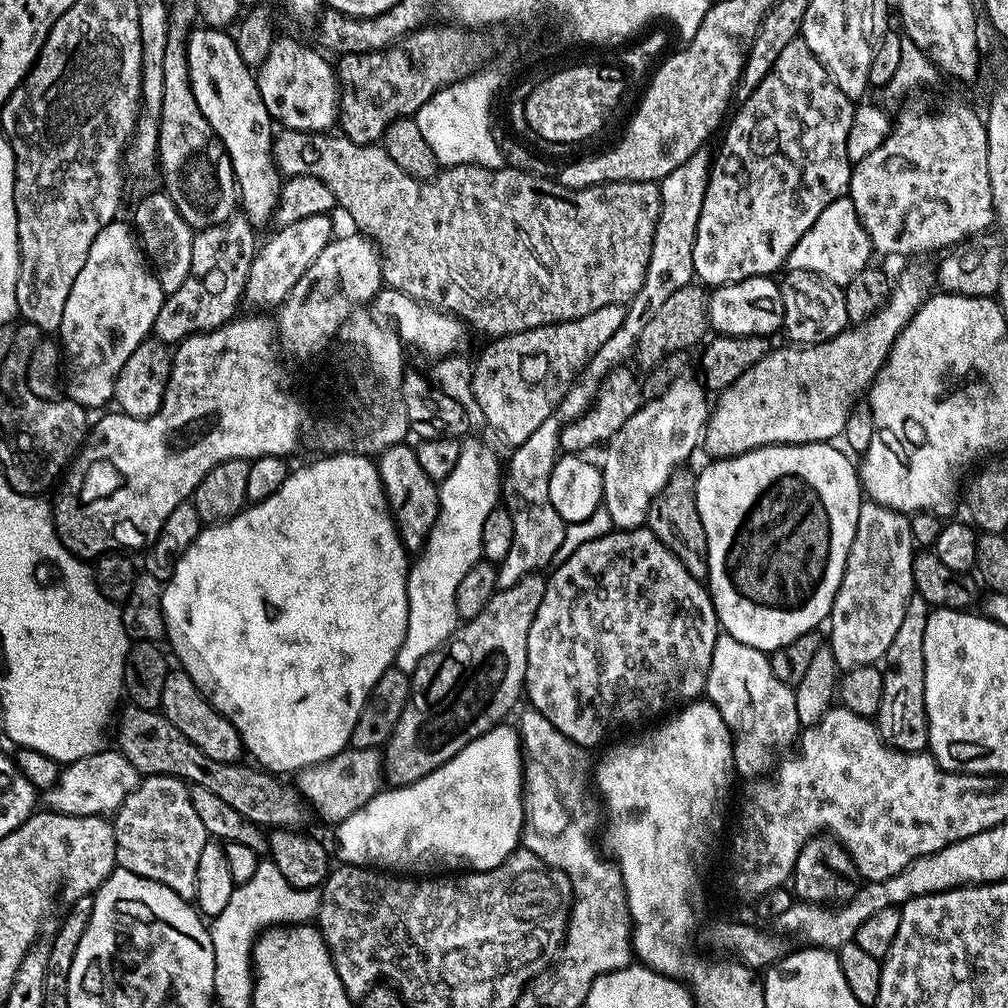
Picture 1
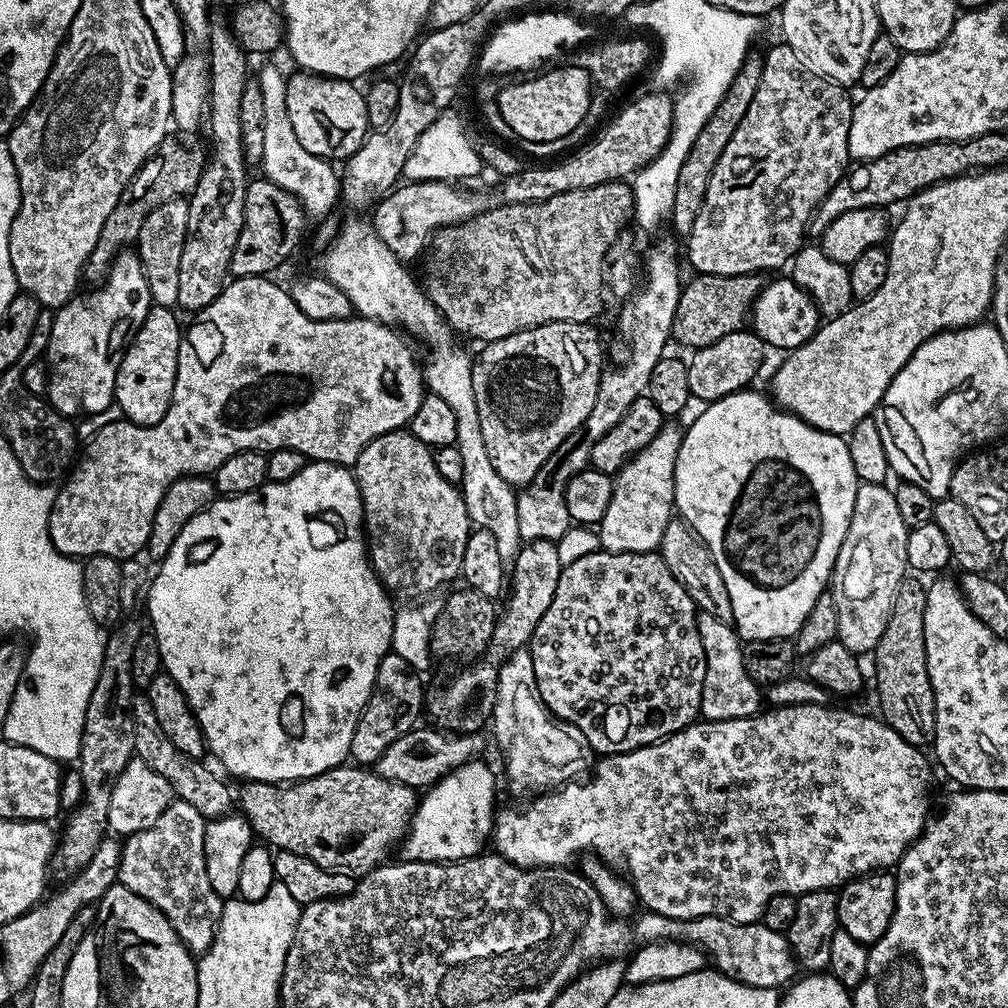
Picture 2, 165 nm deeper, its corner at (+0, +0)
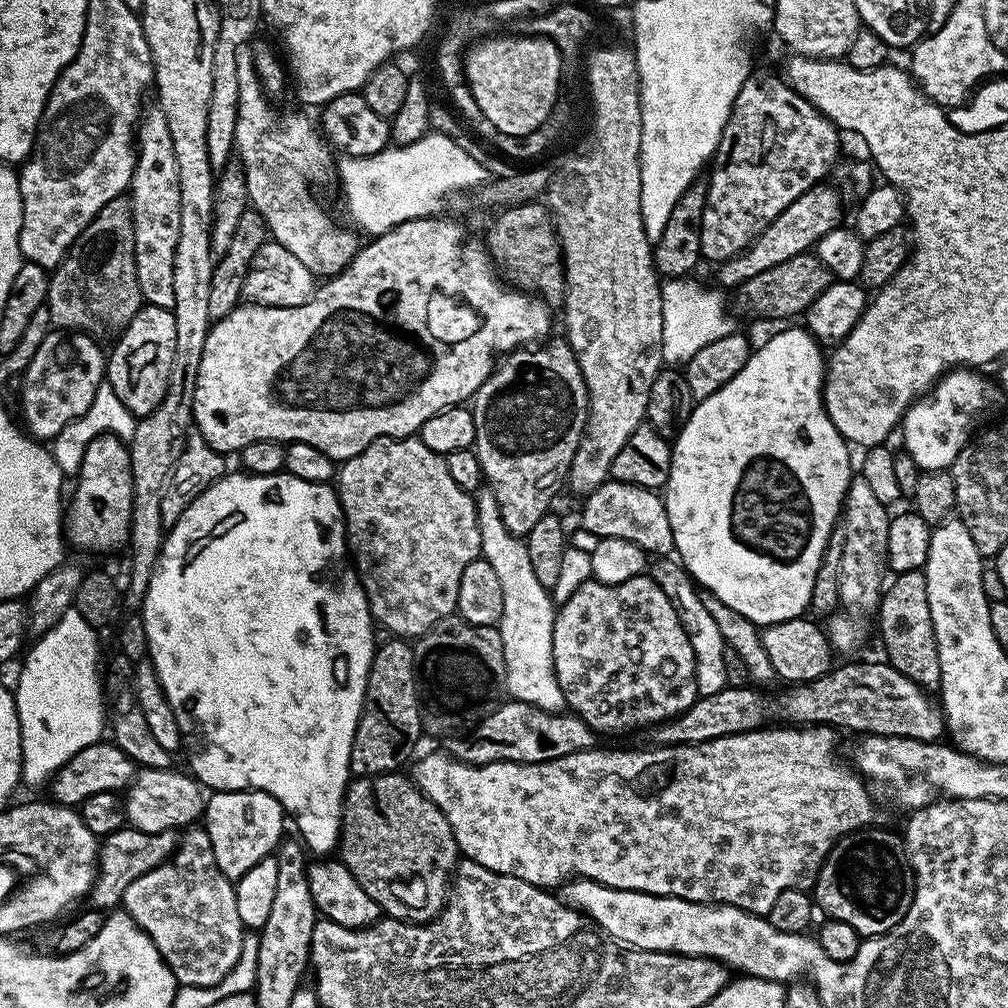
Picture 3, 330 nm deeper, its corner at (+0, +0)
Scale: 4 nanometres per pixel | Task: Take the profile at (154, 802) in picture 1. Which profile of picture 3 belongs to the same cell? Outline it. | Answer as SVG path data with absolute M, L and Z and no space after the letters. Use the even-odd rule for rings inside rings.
M203 826L189 827L171 858L126 886L122 908L158 946L177 985L214 987L230 974L242 953L246 929L238 918L236 889L218 870L210 834Z

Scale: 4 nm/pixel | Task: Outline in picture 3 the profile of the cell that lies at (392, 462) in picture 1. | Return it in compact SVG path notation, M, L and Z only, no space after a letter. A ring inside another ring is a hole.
M383 436L370 442L370 446L366 446L366 450L354 454L354 458L343 461L339 465L334 477L334 487L336 495L340 498L340 509L344 515L344 534L348 542L350 563L356 569L357 576L360 577L360 585L364 588L368 599L368 609L372 611L373 621L379 627L381 624L393 637L419 638L425 636L437 622L453 615L456 612L458 582L462 578L462 570L466 570L466 566L470 566L470 562L474 562L481 555L480 531L478 530L476 501L473 493L462 490L452 481L450 474L446 471L444 457L427 448L418 438Z

